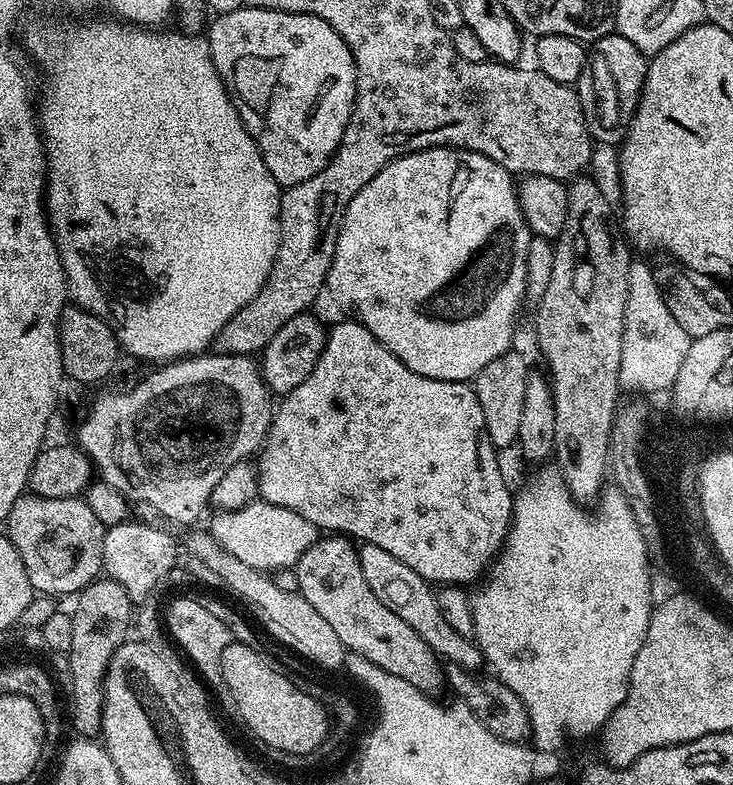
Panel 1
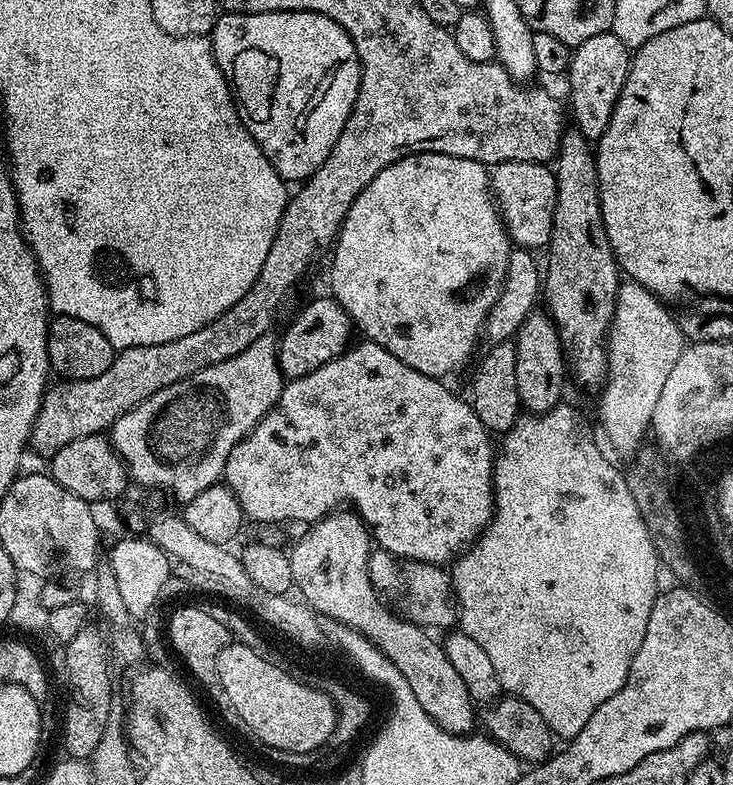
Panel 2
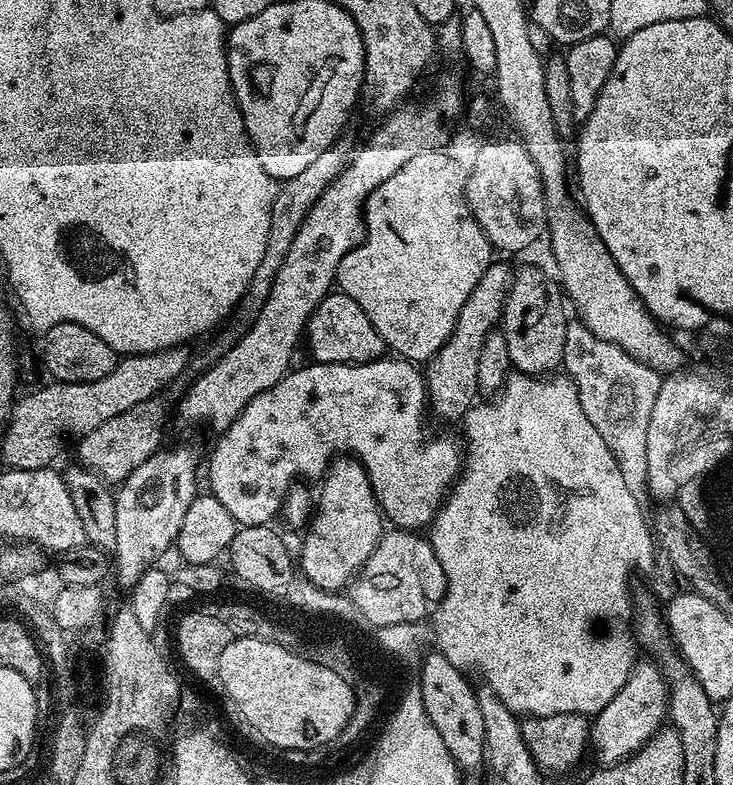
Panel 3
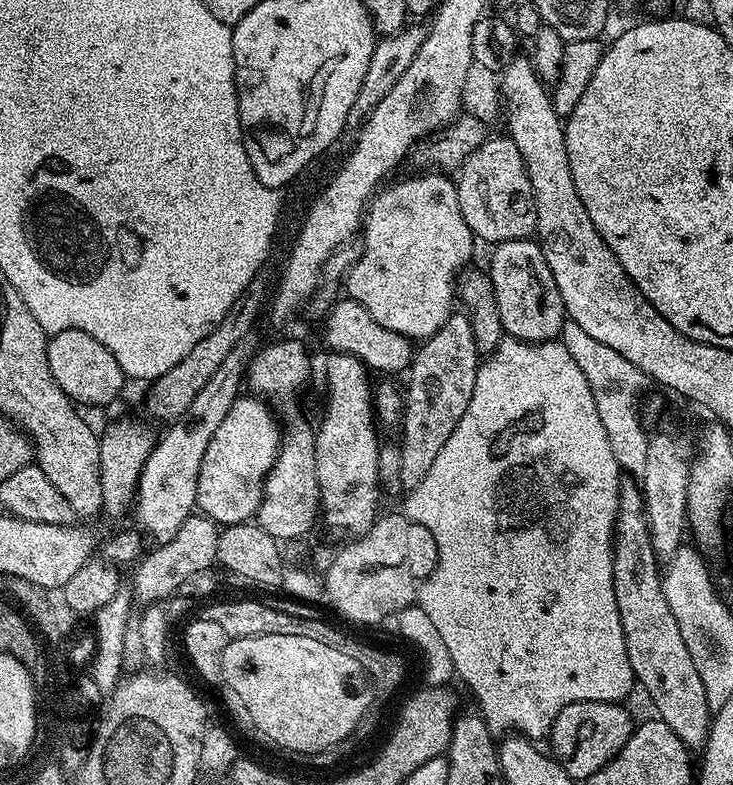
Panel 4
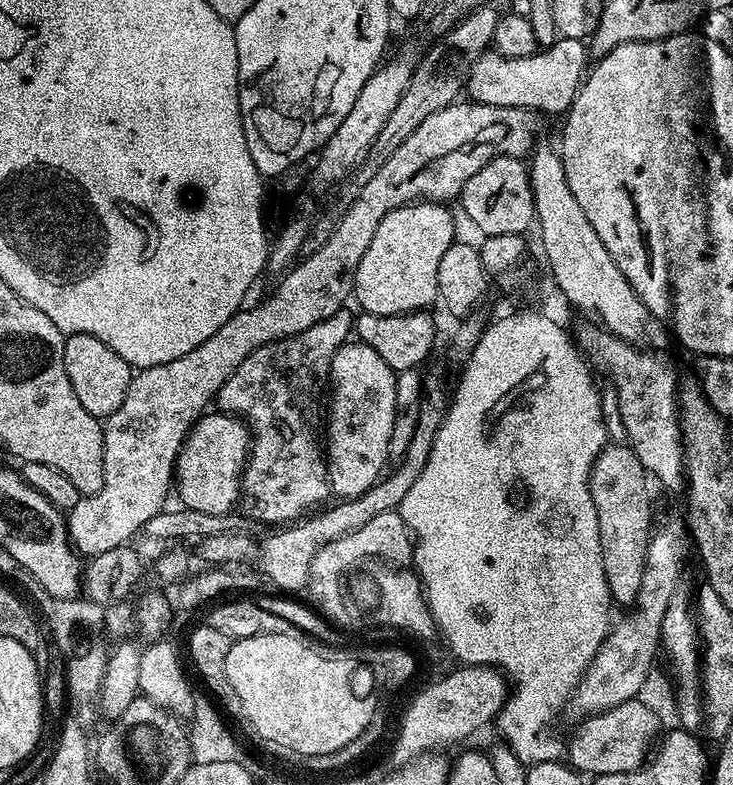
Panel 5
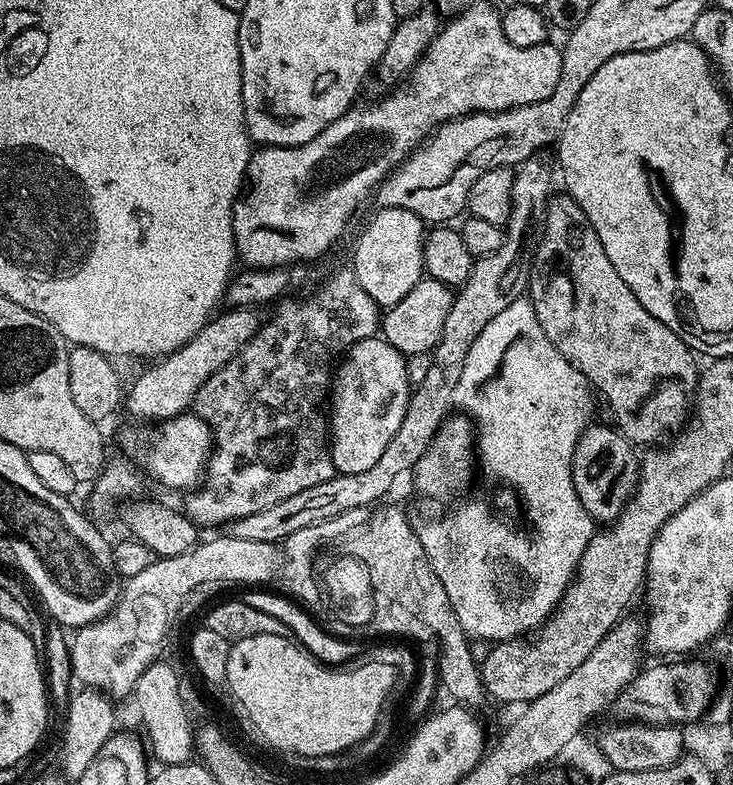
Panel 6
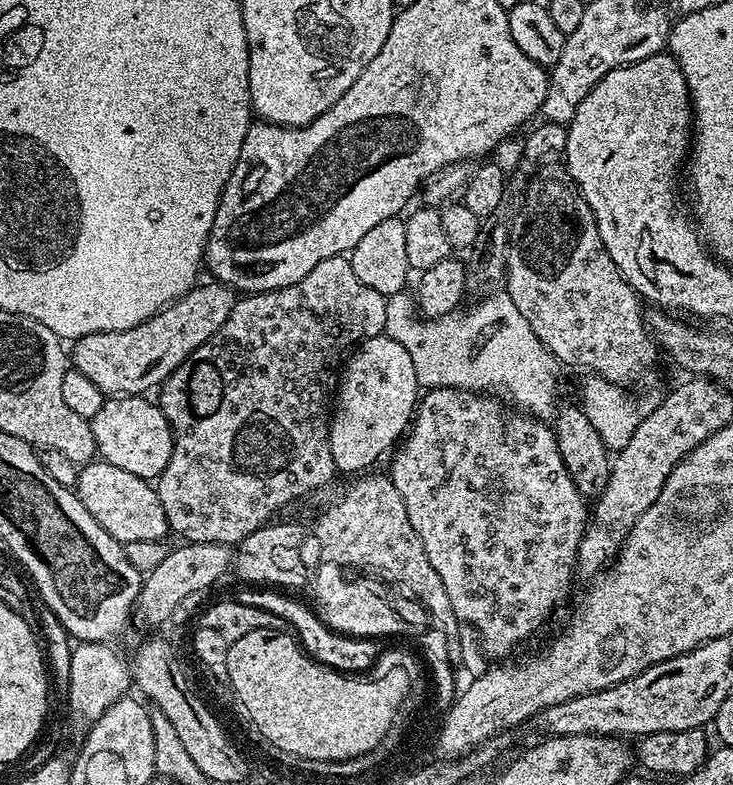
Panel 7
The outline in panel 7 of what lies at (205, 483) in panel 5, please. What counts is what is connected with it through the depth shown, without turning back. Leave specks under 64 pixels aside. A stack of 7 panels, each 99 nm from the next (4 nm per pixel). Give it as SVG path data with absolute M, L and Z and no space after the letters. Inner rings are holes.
M143 395L108 398L90 423L99 459L110 462L110 466L130 470L130 474L149 482L166 470L172 453L172 428L159 403L151 404Z

